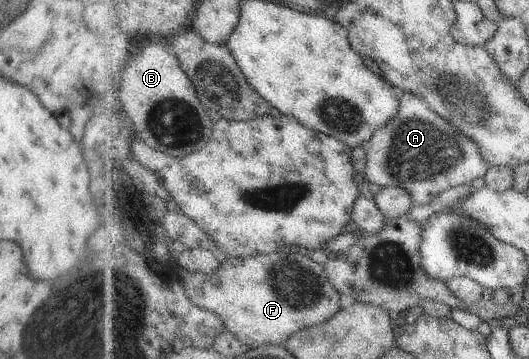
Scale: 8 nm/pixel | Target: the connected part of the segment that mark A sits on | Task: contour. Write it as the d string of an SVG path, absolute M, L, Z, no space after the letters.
M403 90L400 98L402 105L399 114L384 127L381 127L372 138L369 146L369 162L367 178L373 183L385 187L401 185L404 189L412 192L414 204L419 206L430 205L435 202L443 192L449 192L457 186L478 185L491 170L492 164L486 159L484 150L480 144L466 133L455 128L453 136L453 124L439 116L433 110L425 98L417 93Z

